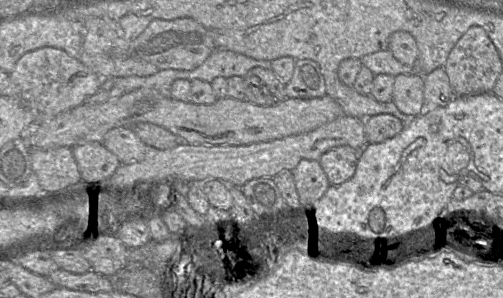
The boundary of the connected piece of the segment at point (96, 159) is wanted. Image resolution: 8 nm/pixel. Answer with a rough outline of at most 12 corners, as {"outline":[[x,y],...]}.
{"outline":[[100,142],[71,149],[81,184],[102,183],[121,165]]}

